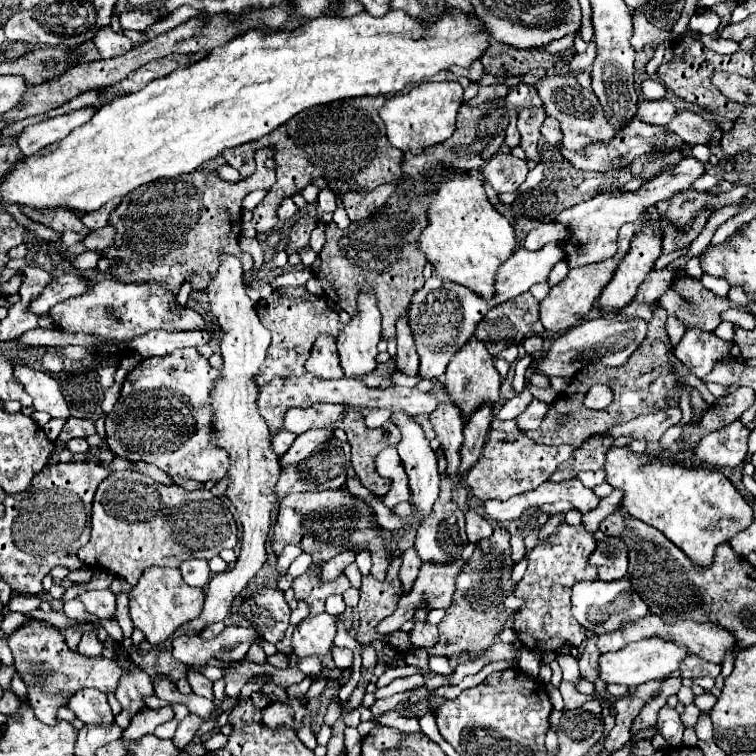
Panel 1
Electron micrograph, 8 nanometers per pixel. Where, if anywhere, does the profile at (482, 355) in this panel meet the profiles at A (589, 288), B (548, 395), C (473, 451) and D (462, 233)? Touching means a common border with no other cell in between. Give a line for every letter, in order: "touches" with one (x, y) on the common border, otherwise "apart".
A: apart
B: apart
C: touches (478, 409)
D: apart

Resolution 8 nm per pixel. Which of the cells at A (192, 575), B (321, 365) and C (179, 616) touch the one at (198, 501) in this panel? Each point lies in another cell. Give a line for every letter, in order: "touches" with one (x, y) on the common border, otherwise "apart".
A: touches (192, 558)
B: apart
C: touches (150, 567)

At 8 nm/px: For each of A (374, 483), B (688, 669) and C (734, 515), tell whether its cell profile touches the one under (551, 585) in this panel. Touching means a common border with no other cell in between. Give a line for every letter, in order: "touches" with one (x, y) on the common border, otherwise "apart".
A: apart
B: apart
C: touches (622, 494)

